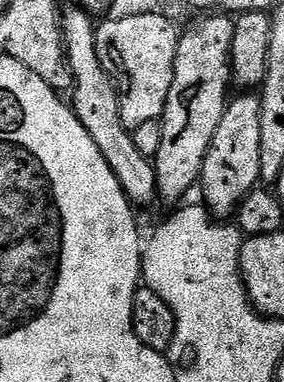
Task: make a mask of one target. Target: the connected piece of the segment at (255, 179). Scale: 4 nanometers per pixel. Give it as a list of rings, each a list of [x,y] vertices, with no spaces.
[[[238,94],[227,103],[224,118],[220,118],[220,126],[216,126],[216,134],[212,138],[212,146],[208,146],[208,154],[204,158],[200,177],[201,199],[205,207],[215,217],[226,218],[237,213],[243,197],[259,187],[260,174],[260,118],[262,102],[254,94]]]

